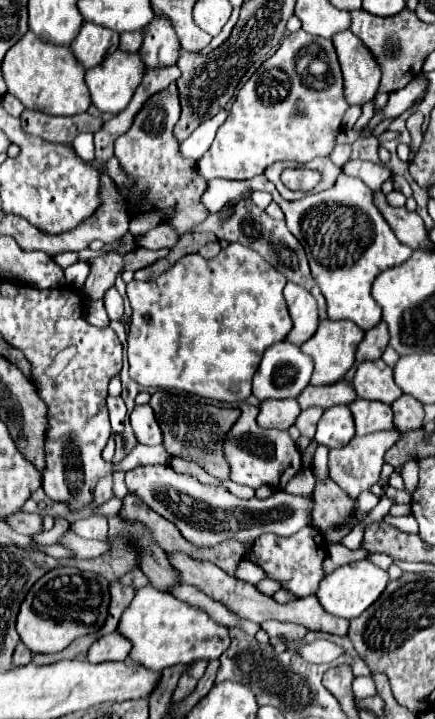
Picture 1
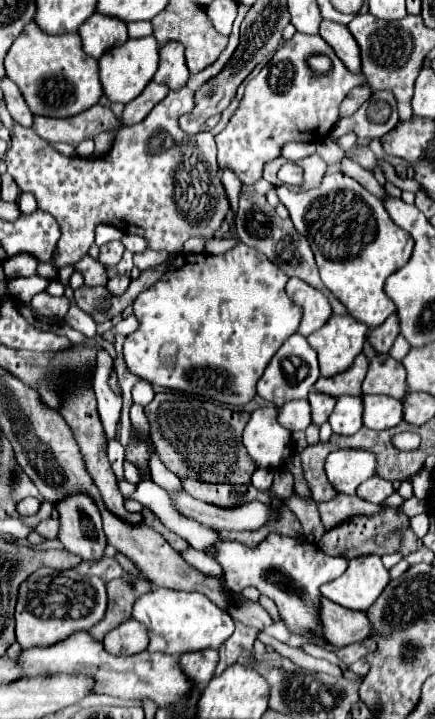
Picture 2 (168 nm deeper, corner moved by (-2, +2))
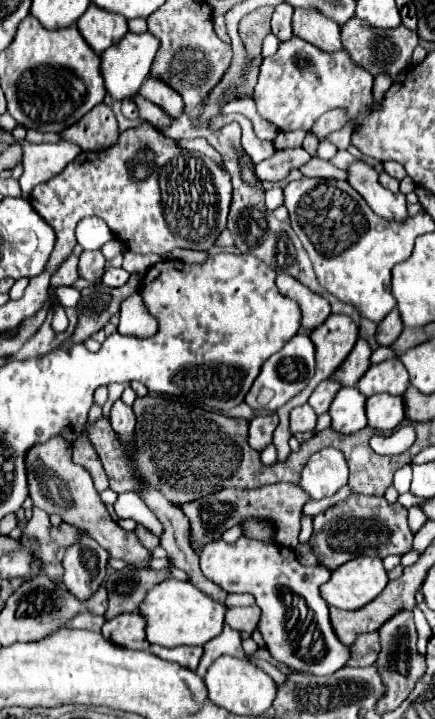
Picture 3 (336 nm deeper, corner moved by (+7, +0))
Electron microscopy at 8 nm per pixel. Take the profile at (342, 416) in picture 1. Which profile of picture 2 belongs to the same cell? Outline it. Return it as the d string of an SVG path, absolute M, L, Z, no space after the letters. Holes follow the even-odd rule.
M339 396L335 410L329 416L333 434L351 436L363 428L363 402L361 396Z

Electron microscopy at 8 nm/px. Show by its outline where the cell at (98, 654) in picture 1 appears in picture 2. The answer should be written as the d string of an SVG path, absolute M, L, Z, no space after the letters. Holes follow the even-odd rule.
M129 618L127 622L123 622L115 630L111 630L103 640L105 650L115 656L139 654L147 648L147 644L149 644L147 630L139 622L135 622L133 618Z

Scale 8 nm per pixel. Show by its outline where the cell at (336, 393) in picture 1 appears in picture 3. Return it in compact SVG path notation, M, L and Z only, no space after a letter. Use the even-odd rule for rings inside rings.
M358 338L354 350L348 354L348 358L342 362L342 366L330 378L340 382L342 386L356 386L356 382L370 368L370 356L372 356L370 344L364 338Z

